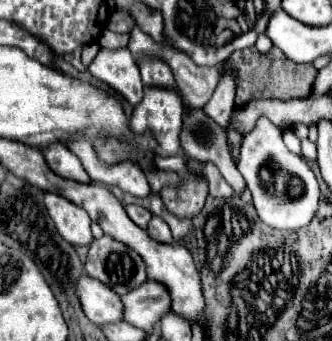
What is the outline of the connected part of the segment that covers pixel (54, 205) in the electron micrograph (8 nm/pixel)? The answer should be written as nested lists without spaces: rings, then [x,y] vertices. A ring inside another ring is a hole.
[[[45,192],[45,206],[49,216],[53,218],[59,234],[71,242],[73,246],[83,246],[93,240],[91,236],[91,218],[89,214],[75,206],[73,202],[65,200],[59,194]]]

